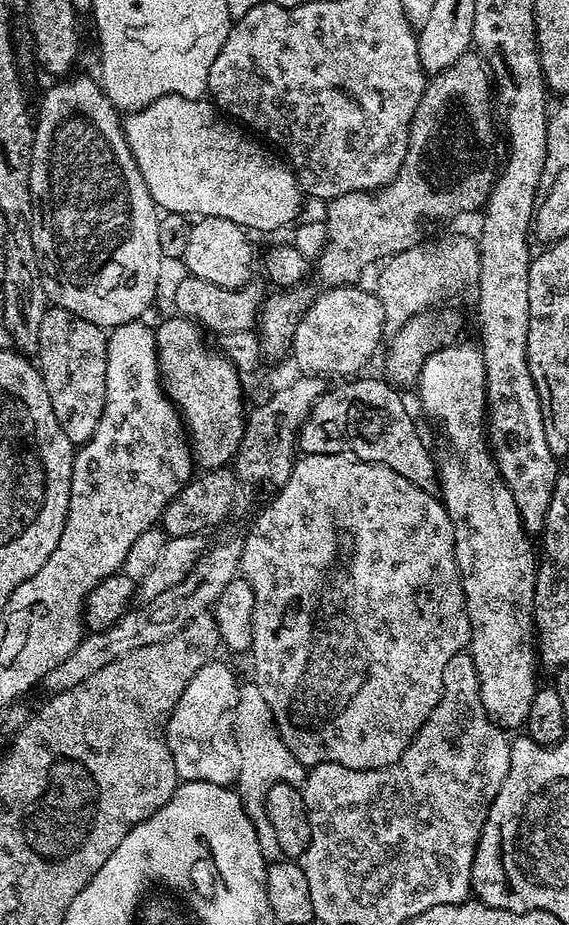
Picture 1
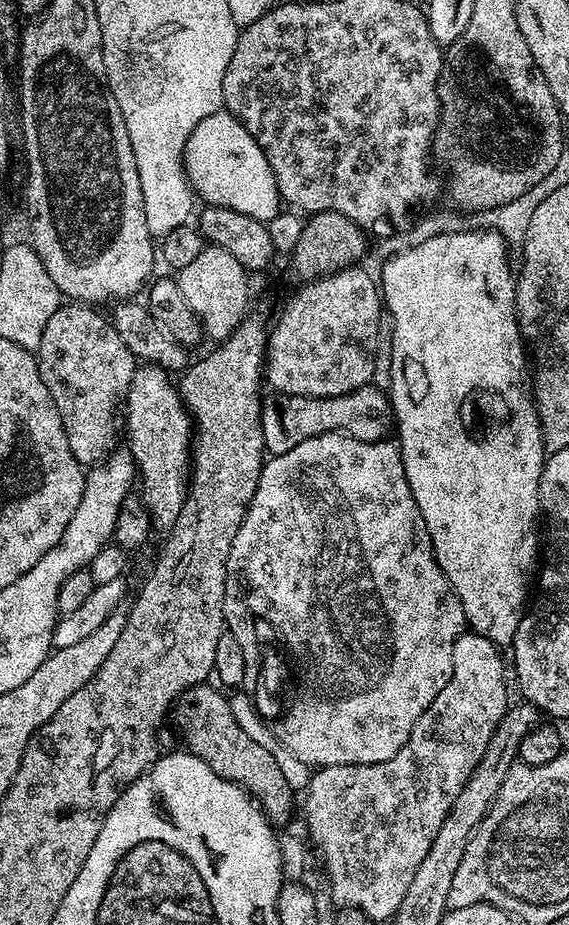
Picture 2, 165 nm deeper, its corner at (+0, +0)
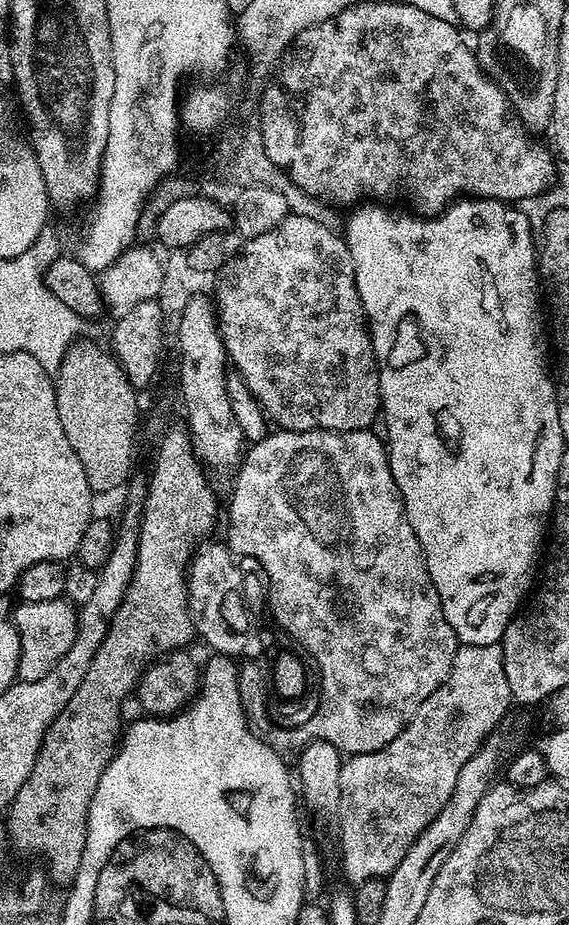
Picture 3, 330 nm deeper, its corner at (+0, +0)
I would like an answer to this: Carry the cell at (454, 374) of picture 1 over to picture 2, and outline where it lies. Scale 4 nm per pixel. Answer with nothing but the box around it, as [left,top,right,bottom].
[378,230,546,646]

